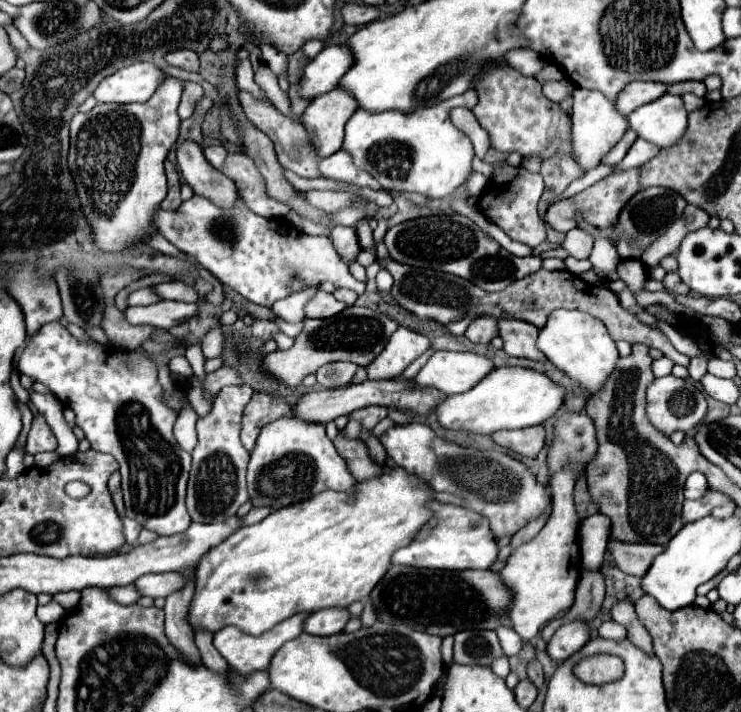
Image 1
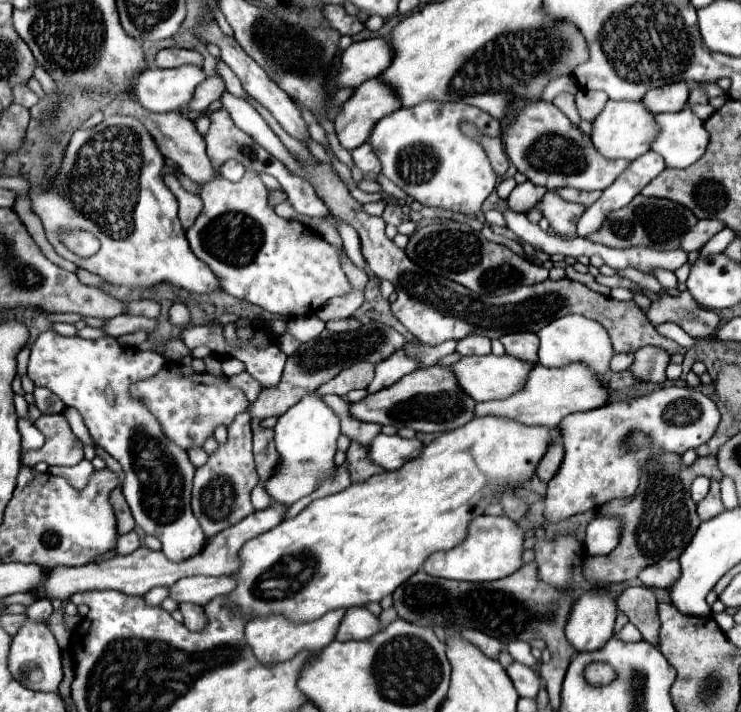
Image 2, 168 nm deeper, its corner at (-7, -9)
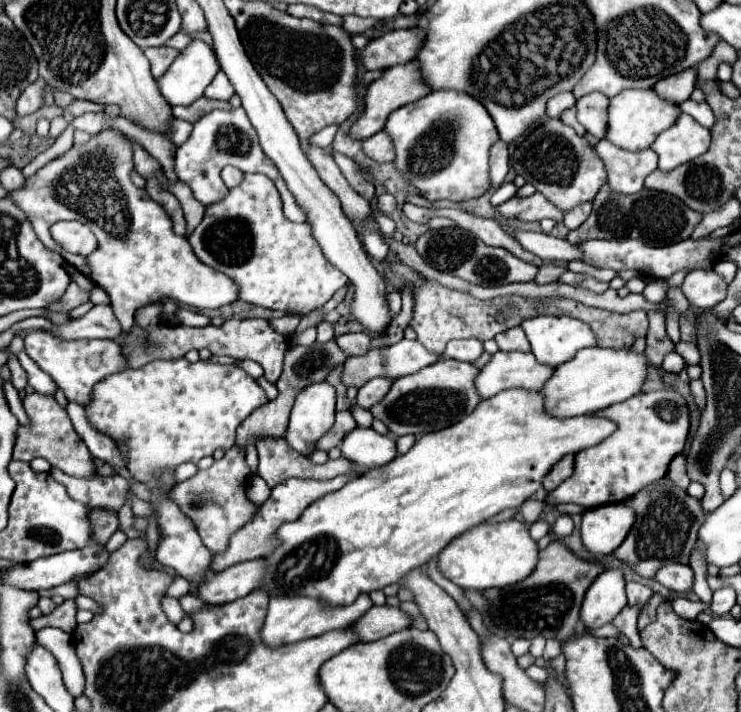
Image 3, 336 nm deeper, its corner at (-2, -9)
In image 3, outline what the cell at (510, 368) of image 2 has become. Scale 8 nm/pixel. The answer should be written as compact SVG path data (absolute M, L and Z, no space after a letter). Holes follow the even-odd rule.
M497 352L491 362L481 368L475 386L481 398L491 398L509 388L541 390L553 376L553 370L555 368L537 362L531 352Z

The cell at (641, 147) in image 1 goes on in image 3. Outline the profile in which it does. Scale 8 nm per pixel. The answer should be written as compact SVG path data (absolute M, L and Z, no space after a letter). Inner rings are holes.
M599 140L595 146L597 156L605 164L607 180L615 192L635 194L643 188L643 180L657 170L657 154L649 150L621 150L611 142Z

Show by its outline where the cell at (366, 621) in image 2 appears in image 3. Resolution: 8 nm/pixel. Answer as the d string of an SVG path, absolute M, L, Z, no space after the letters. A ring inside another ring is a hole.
M373 606L367 614L363 614L353 628L357 630L361 642L381 640L393 632L411 628L411 616L399 608L391 606Z

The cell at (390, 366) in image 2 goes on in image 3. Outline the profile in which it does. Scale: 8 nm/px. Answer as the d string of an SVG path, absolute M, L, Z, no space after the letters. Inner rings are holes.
M373 378L373 380L369 380L357 392L357 406L365 408L365 410L371 410L389 392L391 384L393 384L393 380L389 380L389 378Z

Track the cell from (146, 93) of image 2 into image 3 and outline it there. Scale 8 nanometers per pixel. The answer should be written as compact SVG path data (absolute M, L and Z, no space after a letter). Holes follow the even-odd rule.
M193 40L179 52L171 68L157 80L157 84L171 106L189 106L203 96L205 88L219 70L213 48L203 40Z

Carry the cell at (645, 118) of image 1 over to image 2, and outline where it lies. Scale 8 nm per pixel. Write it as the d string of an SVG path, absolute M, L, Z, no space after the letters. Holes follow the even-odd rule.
M686 106L680 112L668 112L668 114L656 114L656 124L658 124L658 134L652 140L652 150L658 152L668 168L688 168L694 164L706 150L708 144L708 132L704 130L704 122L696 118L696 114Z

